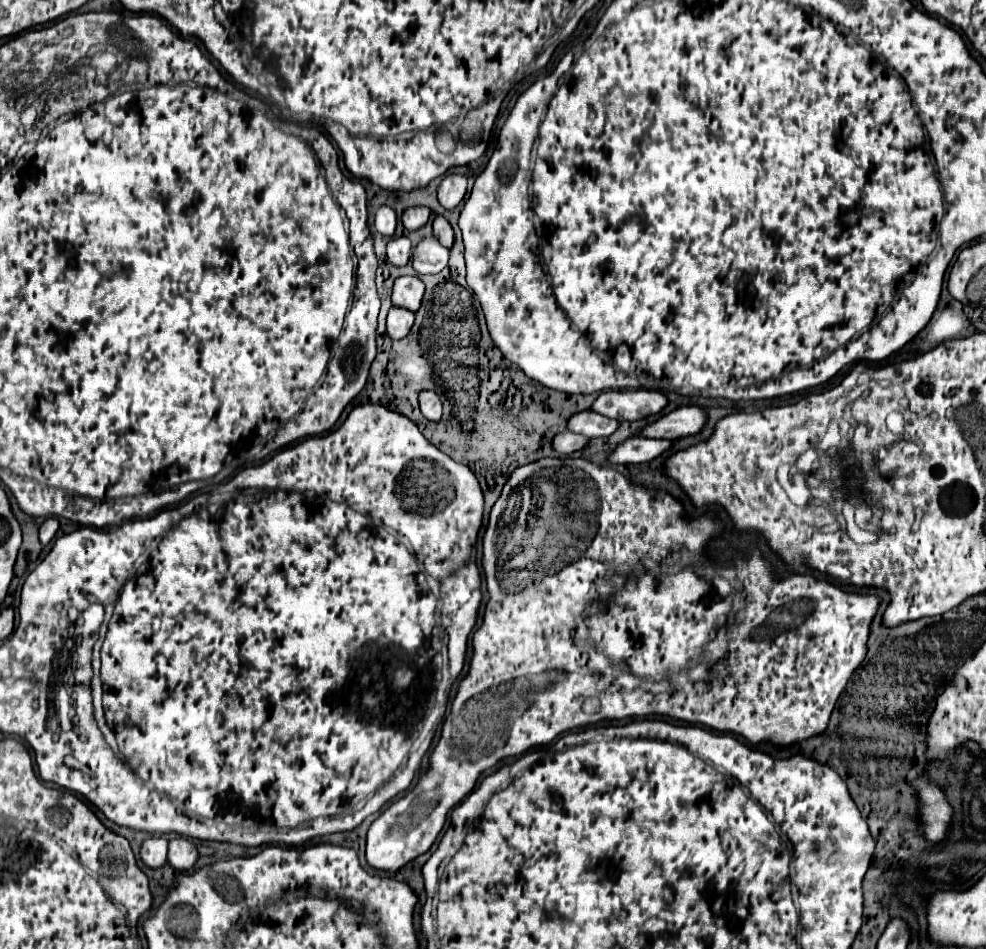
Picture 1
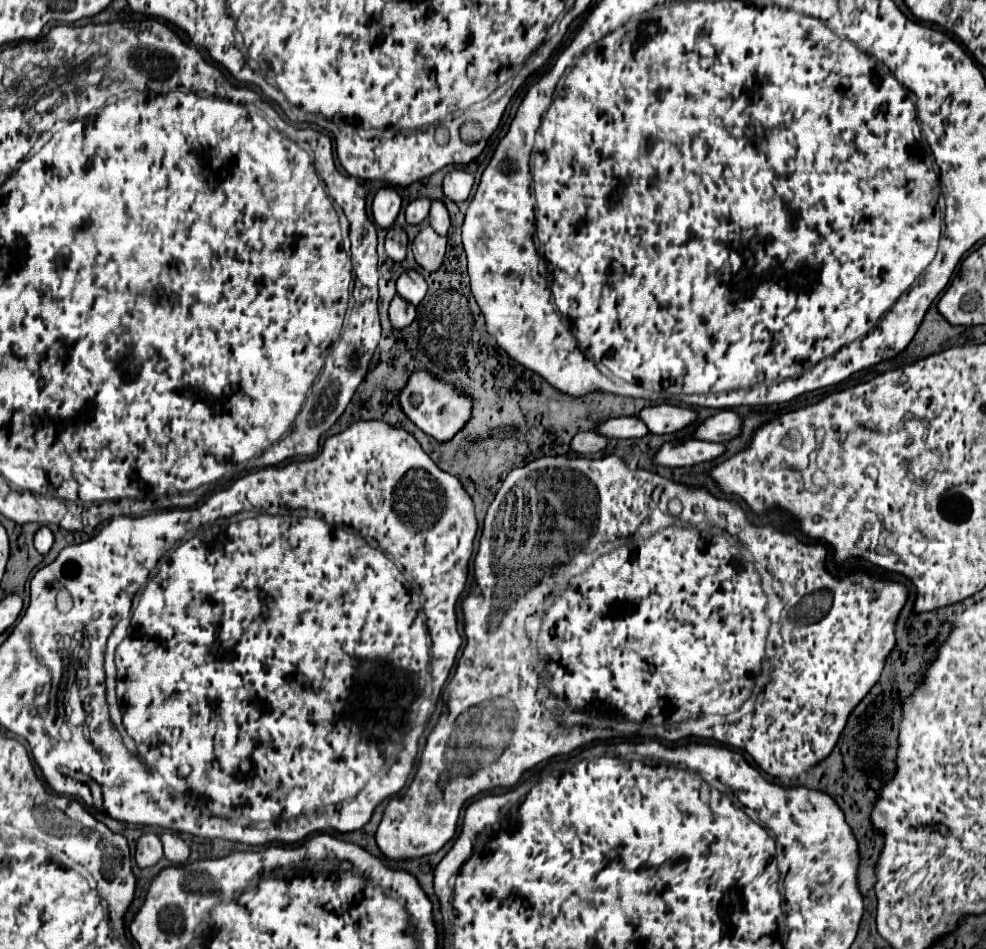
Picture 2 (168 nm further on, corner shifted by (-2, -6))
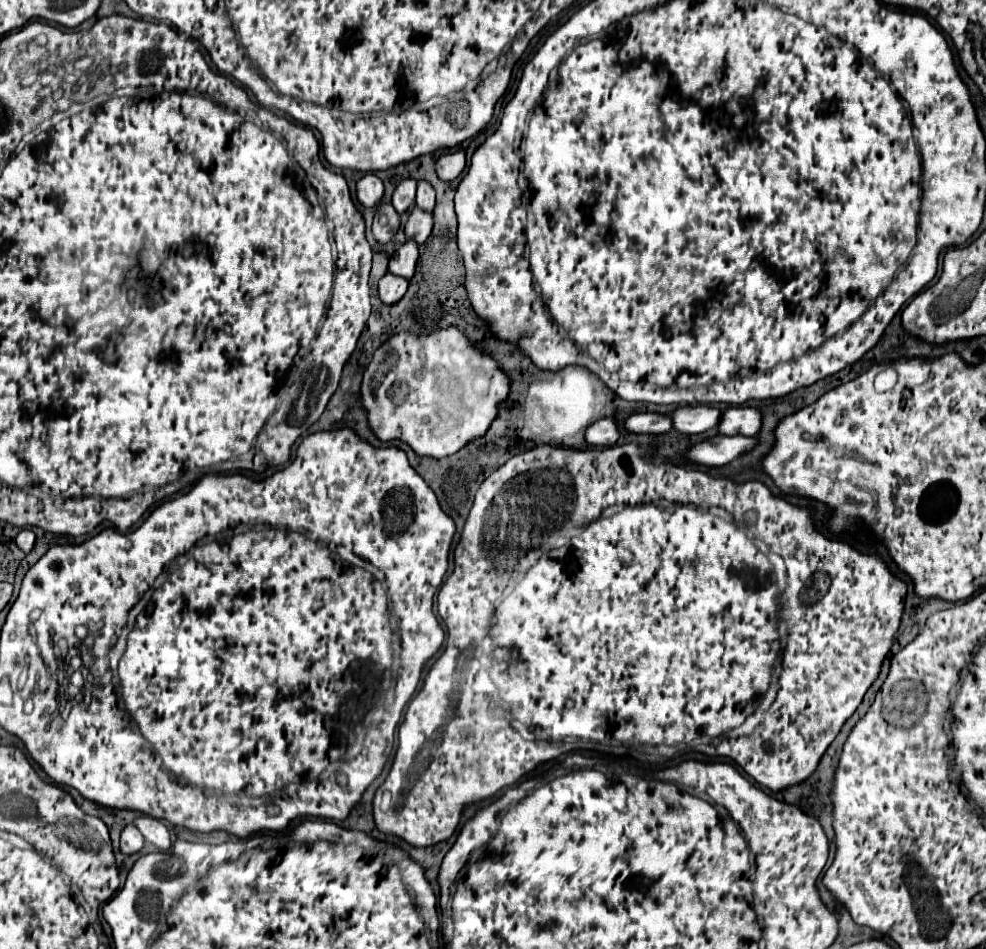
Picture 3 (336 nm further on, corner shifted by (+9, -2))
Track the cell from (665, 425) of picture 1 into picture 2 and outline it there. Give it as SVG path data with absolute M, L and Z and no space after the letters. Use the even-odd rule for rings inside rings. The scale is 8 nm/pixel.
M722 410L698 426L696 438L708 442L730 442L742 434L742 418L734 410Z

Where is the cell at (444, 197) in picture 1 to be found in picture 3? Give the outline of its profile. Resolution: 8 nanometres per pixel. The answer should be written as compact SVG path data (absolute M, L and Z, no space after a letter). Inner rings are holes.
M451 152L437 160L437 176L443 182L451 182L459 178L465 170L465 152Z

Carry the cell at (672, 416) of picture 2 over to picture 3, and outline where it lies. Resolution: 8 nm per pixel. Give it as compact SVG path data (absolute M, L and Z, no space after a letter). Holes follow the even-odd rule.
M679 406L671 414L673 428L683 434L701 434L717 426L721 416L719 408L711 406Z

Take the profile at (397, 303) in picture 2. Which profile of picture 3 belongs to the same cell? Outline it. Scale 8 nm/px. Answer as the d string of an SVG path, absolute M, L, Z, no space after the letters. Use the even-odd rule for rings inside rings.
M385 274L381 280L379 280L379 298L385 306L393 306L397 304L405 292L407 292L407 280L403 278L397 278L393 274Z

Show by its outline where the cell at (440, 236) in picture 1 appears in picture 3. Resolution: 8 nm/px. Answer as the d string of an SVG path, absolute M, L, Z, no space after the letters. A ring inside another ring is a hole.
M419 182L417 186L417 208L435 210L435 190L427 182Z

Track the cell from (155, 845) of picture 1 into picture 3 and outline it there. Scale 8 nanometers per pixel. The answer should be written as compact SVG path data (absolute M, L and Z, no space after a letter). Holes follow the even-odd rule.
M127 824L121 832L121 852L123 854L137 854L141 848L143 848L143 836L141 832L133 826L133 824Z

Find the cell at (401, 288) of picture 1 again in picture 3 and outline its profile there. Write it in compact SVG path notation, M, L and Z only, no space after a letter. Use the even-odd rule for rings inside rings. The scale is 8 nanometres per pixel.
M405 242L389 260L389 274L397 274L401 278L405 278L407 282L413 278L415 274L415 264L417 264L417 244L415 242Z

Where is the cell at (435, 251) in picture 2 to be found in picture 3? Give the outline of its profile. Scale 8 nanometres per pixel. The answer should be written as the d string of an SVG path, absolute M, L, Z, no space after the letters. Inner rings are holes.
M415 206L411 210L411 216L409 216L407 224L405 224L405 236L413 238L413 242L417 242L421 246L429 238L431 230L433 230L433 216Z

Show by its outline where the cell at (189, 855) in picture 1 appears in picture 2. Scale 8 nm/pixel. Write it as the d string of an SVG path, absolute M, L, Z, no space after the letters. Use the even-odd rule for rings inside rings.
M162 832L162 834L160 834L160 842L162 842L162 846L164 846L164 856L166 856L170 862L182 864L182 862L188 860L190 848L188 848L188 844L186 844L180 836L176 836L176 834L172 834L172 832Z

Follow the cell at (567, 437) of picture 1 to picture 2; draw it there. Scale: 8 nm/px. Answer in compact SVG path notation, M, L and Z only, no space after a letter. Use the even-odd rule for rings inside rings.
M588 430L588 432L578 432L572 438L572 450L580 452L580 454L592 454L592 452L600 452L604 450L608 444L608 438L604 434L598 434L596 430Z

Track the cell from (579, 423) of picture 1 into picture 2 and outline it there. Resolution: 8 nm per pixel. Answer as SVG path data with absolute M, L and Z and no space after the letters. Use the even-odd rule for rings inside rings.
M612 418L608 422L604 422L602 426L596 428L600 434L606 434L608 438L642 438L646 434L650 434L648 426L636 418Z

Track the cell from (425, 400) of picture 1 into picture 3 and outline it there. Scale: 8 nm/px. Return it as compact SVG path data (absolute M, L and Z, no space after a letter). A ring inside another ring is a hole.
M457 328L427 336L399 332L381 346L361 384L369 426L379 440L403 440L415 454L443 458L487 432L497 404L509 394L509 378L497 362L481 354Z

